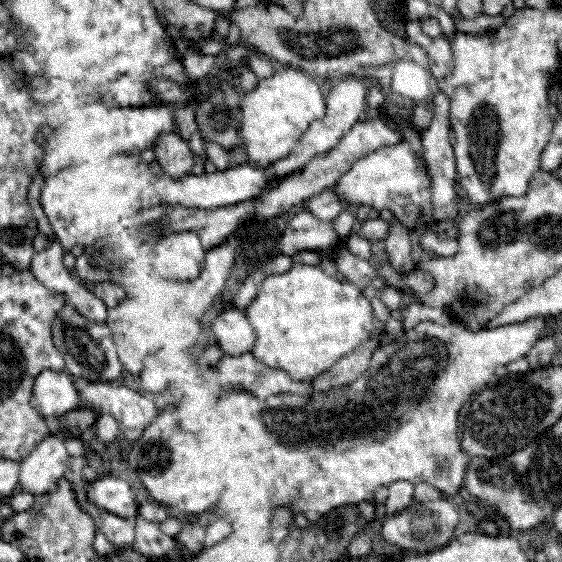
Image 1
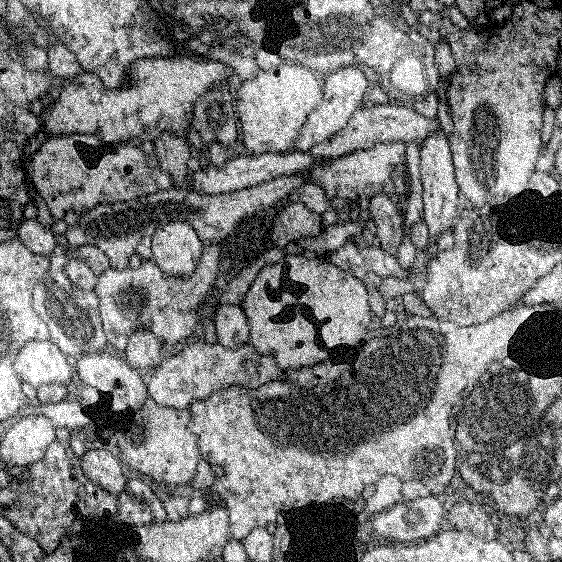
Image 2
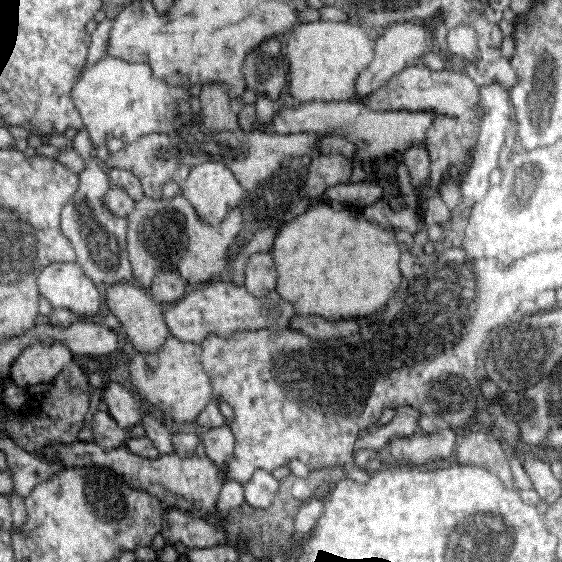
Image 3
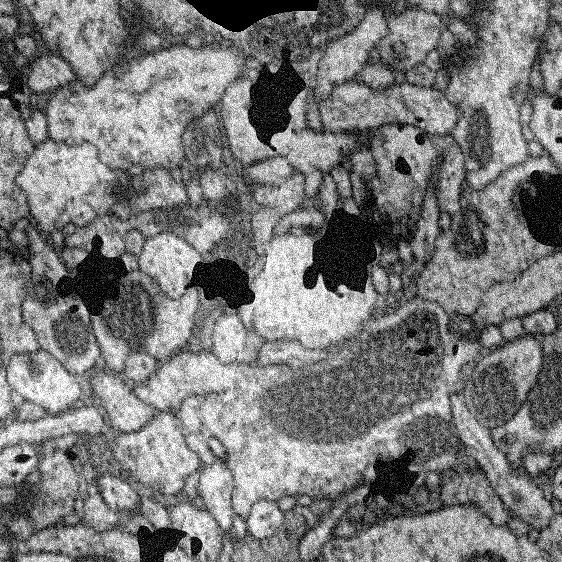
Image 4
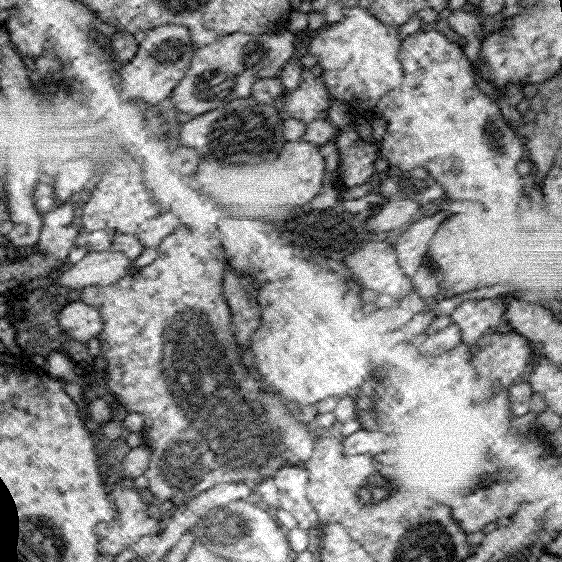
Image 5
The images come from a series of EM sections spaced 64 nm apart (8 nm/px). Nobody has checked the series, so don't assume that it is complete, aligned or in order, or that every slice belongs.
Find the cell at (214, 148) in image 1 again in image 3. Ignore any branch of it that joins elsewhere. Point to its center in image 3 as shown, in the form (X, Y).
(266, 111)

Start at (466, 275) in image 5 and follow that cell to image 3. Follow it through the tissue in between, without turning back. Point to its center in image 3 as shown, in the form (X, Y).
(324, 59)

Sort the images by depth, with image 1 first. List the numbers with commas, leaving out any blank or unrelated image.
1, 2, 3, 4, 5

